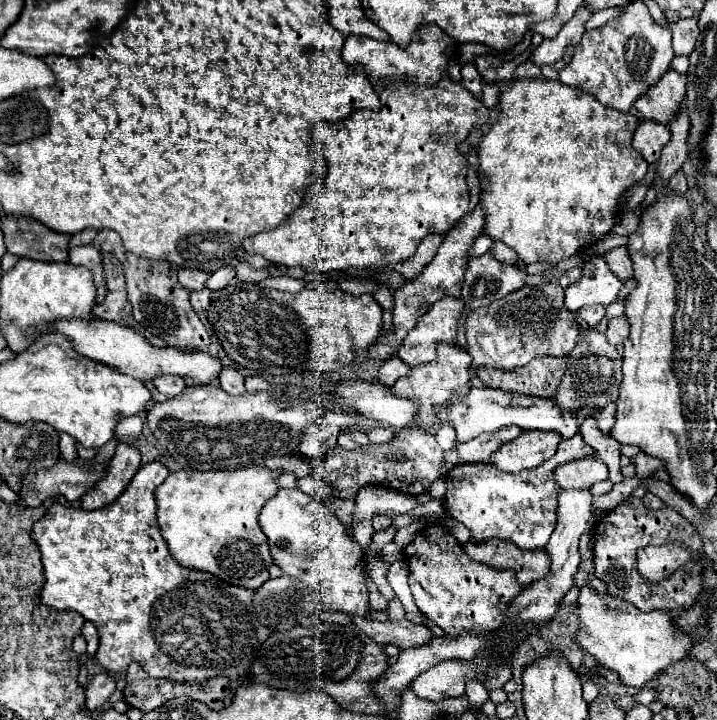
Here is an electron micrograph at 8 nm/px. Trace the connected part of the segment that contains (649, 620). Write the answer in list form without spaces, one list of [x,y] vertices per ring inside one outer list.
[[[590,587],[580,589],[578,625],[576,643],[580,651],[590,653],[600,667],[618,673],[622,685],[636,689],[654,679],[664,667],[668,667],[668,663],[684,659],[692,647],[684,635],[676,635],[672,617],[666,611],[644,613],[630,603],[612,599],[610,595],[598,595]]]

